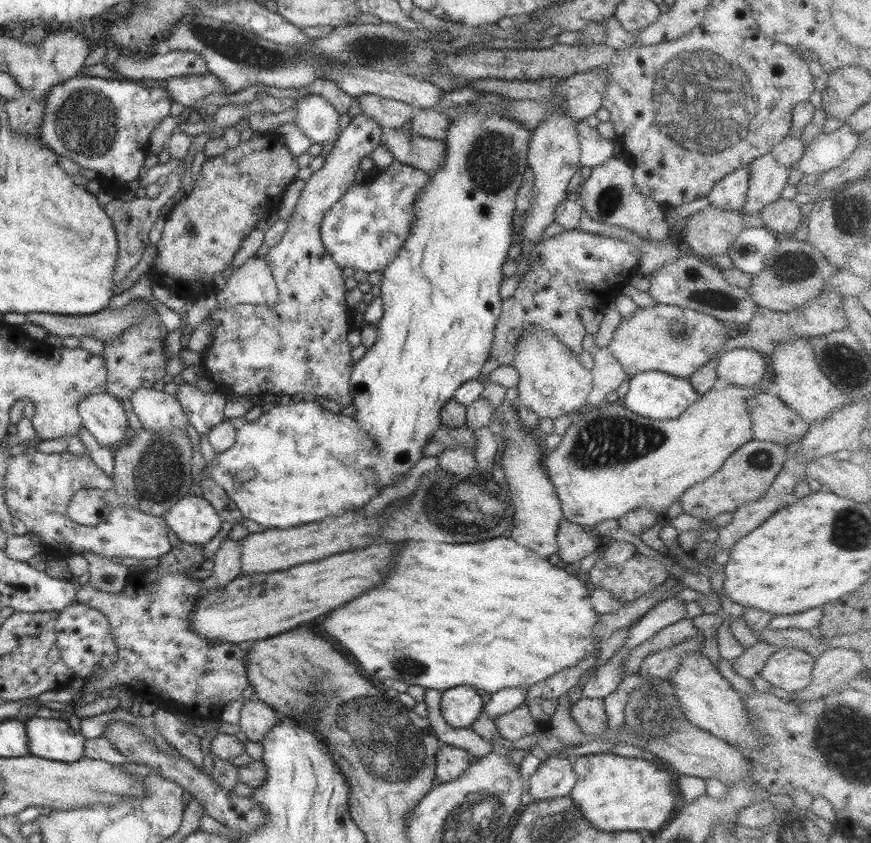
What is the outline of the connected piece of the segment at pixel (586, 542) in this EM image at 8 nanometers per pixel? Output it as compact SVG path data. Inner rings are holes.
M565 517L560 521L556 542L557 555L567 564L574 564L592 555L599 546L594 531L573 524Z

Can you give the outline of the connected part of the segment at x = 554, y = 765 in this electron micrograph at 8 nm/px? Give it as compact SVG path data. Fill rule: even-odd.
M566 757L544 759L528 780L534 802L569 796L577 781L574 760Z

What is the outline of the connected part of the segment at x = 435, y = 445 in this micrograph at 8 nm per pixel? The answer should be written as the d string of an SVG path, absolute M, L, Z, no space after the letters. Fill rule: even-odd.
M442 425L435 430L435 433L428 439L423 450L423 456L438 456L445 450L462 445L474 449L476 439L474 433L468 426L452 428Z

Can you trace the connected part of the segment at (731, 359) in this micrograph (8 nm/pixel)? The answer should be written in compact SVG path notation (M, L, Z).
M748 347L725 352L717 362L717 375L732 385L748 387L769 374L769 359Z

